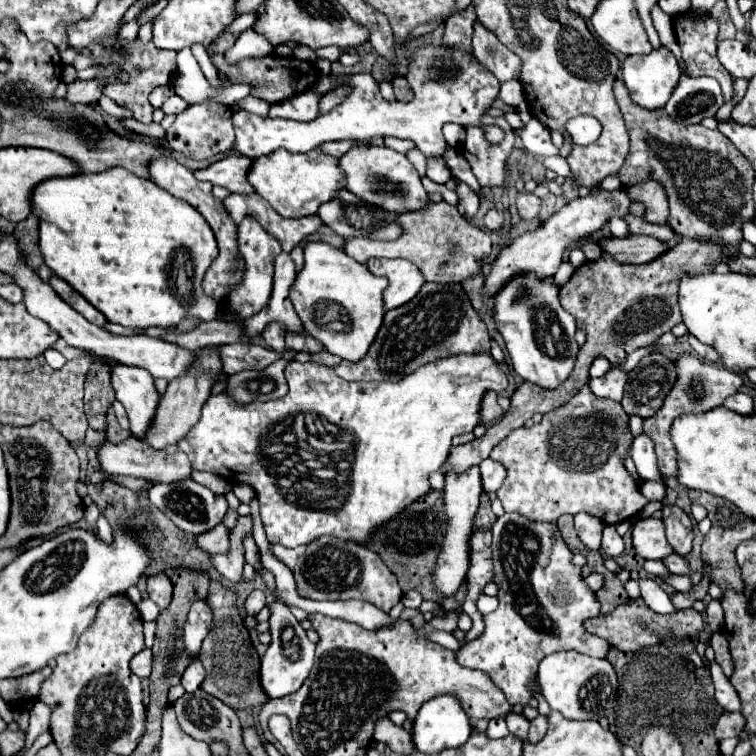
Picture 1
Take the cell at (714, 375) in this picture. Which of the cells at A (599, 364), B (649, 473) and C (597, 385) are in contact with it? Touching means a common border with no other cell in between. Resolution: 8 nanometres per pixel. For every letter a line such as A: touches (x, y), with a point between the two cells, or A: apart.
A: apart
B: touches (654, 452)
C: apart

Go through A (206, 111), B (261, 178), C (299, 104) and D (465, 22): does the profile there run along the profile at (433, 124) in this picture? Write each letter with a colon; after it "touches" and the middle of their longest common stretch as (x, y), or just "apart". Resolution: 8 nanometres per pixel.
A: touches (233, 131)
B: touches (286, 150)
C: touches (293, 118)
D: touches (455, 46)

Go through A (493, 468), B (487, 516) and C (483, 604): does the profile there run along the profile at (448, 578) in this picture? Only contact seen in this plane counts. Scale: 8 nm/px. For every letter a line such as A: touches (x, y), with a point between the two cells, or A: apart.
A: touches (480, 479)
B: touches (477, 510)
C: apart

